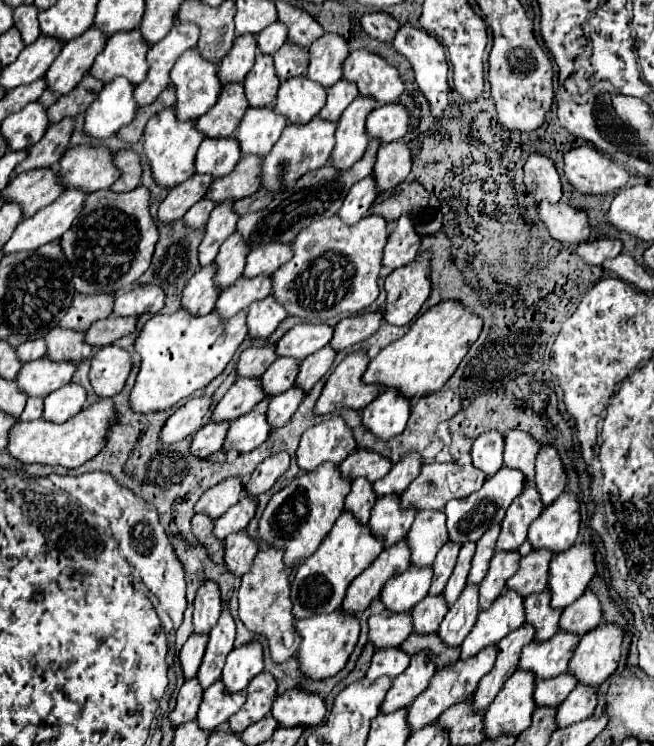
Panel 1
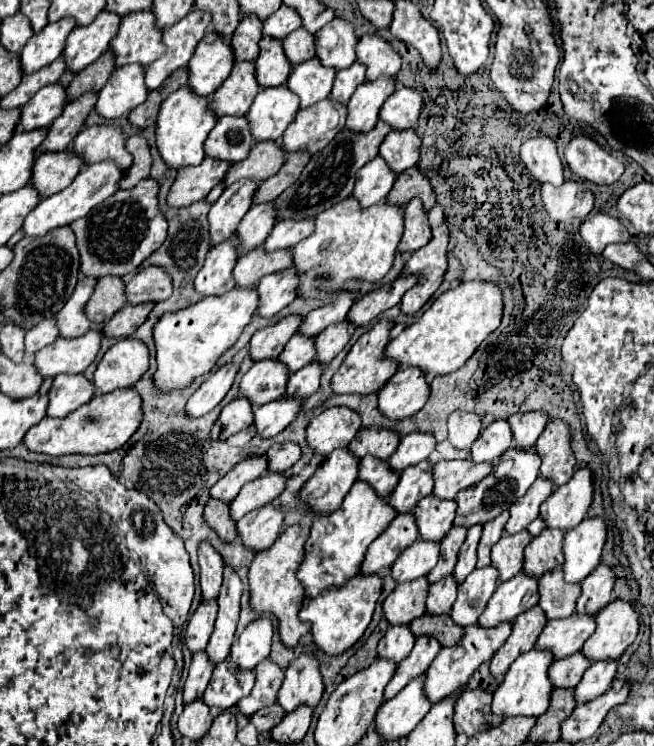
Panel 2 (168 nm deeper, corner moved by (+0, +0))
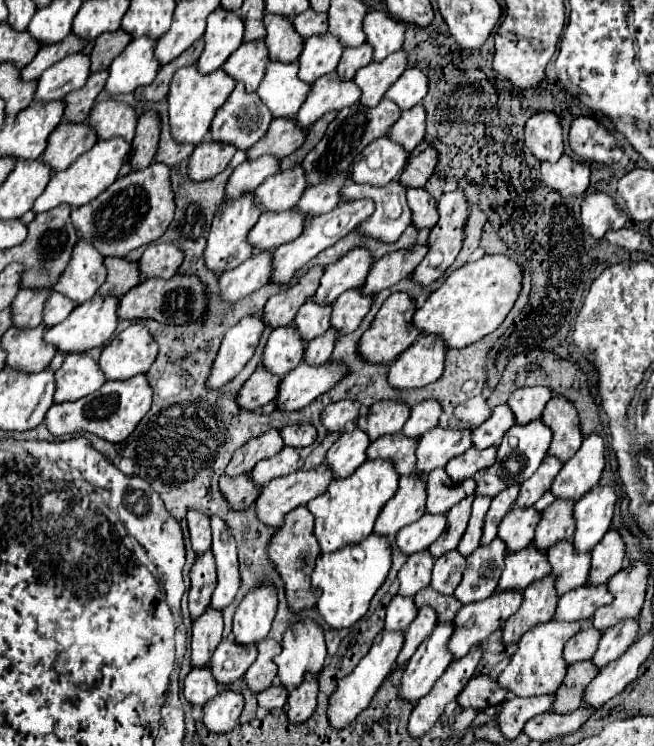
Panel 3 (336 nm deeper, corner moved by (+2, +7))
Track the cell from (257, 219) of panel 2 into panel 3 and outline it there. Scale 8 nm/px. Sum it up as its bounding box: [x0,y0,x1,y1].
[254,165,306,213]

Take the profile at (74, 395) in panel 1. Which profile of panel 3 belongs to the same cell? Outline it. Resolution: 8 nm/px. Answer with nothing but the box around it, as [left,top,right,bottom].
[54,355,106,403]

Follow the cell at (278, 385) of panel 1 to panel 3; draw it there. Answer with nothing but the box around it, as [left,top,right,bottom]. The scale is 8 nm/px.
[294,299,332,343]

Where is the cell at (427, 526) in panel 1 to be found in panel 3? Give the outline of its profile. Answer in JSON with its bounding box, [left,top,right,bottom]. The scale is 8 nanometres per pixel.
[426,469,476,515]

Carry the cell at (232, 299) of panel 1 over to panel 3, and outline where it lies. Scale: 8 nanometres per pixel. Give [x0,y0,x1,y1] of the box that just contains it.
[248,209,304,253]

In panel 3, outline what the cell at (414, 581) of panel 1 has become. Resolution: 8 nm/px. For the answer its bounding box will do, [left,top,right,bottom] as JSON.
[396,513,446,555]

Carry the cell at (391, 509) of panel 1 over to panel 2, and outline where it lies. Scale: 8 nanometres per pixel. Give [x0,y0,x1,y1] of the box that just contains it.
[390,460,434,512]

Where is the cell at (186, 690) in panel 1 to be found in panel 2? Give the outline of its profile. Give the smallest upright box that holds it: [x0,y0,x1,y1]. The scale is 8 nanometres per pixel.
[184,652,214,704]

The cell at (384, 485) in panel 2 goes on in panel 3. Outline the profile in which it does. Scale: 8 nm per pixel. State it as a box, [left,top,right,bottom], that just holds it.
[366,433,418,475]

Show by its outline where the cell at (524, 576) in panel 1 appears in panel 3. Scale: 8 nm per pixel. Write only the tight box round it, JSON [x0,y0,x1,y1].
[532,501,574,551]

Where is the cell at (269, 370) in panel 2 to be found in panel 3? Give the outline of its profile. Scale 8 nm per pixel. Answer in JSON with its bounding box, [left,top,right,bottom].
[262,325,304,377]

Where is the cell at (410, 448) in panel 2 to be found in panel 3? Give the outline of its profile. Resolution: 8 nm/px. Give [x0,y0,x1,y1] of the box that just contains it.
[402,401,442,439]

